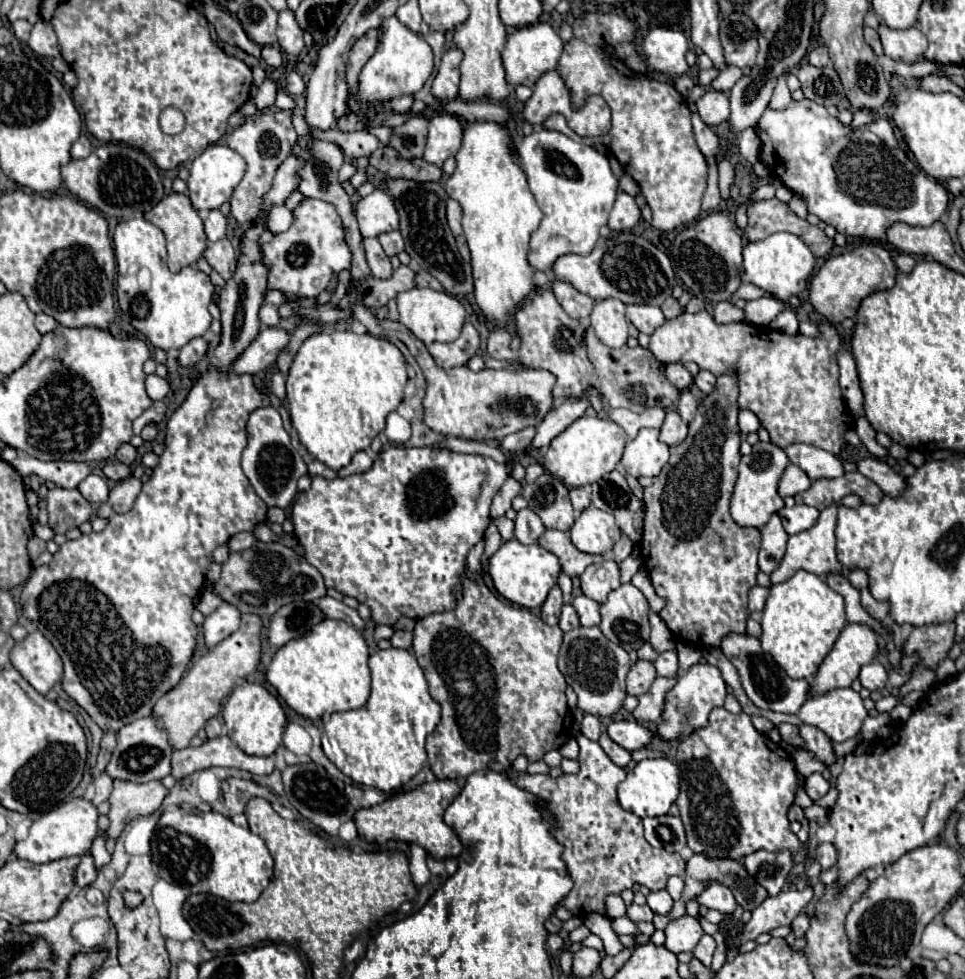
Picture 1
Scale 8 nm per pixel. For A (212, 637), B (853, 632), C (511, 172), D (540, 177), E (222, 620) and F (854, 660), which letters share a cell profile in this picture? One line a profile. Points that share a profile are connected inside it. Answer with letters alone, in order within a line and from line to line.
A E
B F
C
D

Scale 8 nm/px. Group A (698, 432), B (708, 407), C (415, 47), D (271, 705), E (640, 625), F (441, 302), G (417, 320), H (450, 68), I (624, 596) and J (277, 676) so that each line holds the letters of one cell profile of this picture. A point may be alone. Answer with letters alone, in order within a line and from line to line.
A B
C
D
E I
F G
H
J

